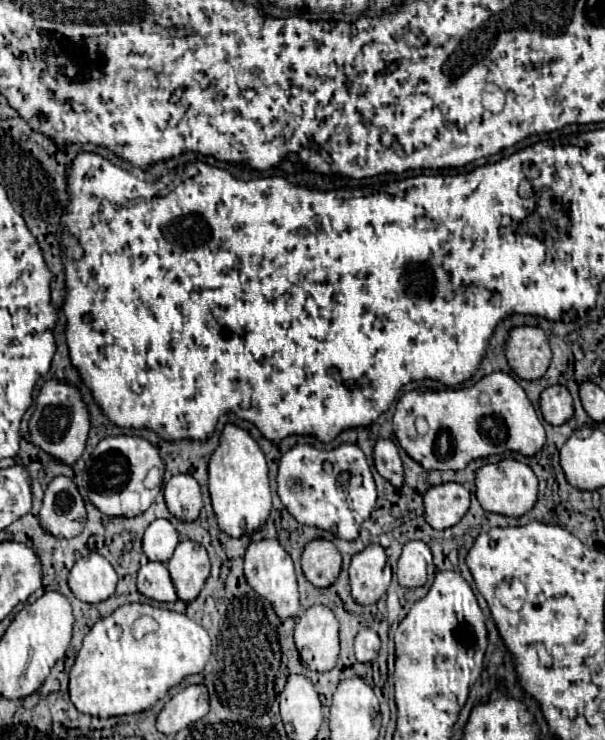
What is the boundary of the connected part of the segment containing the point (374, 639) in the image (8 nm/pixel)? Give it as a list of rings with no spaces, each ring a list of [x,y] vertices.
[[[363,629],[355,637],[355,657],[361,663],[373,661],[377,657],[377,651],[381,647],[379,635],[373,629]]]

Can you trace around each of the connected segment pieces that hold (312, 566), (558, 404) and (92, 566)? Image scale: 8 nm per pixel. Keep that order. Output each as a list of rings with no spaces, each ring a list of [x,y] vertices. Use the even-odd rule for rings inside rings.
[[[313,539],[305,545],[301,557],[305,577],[317,587],[329,587],[341,571],[341,555],[333,541]]]
[[[551,385],[543,389],[539,407],[543,419],[551,425],[563,425],[573,415],[573,399],[565,385]]]
[[[89,553],[75,561],[69,573],[73,595],[85,603],[99,603],[115,593],[117,573],[113,565],[99,553]]]

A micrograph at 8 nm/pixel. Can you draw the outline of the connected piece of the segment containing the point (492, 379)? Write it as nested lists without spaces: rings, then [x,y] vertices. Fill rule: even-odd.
[[[509,373],[485,375],[475,385],[463,389],[443,389],[443,391],[427,391],[427,393],[409,391],[395,405],[393,431],[399,445],[409,453],[409,457],[413,457],[425,469],[463,469],[473,459],[501,455],[505,451],[519,451],[523,455],[533,455],[545,443],[545,429],[533,405],[529,403],[521,385]],[[417,417],[423,417],[429,425],[429,431],[425,435],[421,435],[415,427]]]

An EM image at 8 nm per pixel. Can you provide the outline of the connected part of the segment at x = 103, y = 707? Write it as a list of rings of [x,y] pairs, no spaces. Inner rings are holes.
[[[129,603],[109,617],[101,617],[85,635],[69,673],[71,701],[81,713],[95,717],[139,713],[155,705],[187,675],[201,673],[209,655],[211,639],[207,631],[187,615],[147,603]],[[145,615],[157,621],[157,629],[137,637],[135,623]]]

